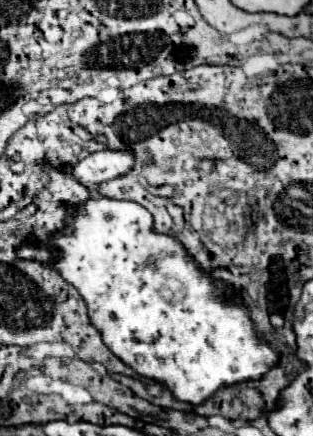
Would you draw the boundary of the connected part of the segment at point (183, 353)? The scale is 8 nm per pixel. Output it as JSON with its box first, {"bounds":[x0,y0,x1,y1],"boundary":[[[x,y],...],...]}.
{"bounds":[17,198,279,404],"boundary":[[[91,198],[87,200],[85,206],[79,206],[79,208],[73,208],[71,210],[71,224],[57,232],[53,236],[53,246],[55,250],[47,248],[45,244],[37,244],[37,246],[23,246],[17,250],[17,254],[21,258],[29,258],[29,260],[41,260],[43,264],[47,266],[55,266],[61,276],[73,284],[79,294],[83,296],[85,304],[87,304],[87,310],[89,310],[89,318],[93,322],[93,326],[101,332],[103,336],[103,342],[109,346],[109,350],[119,356],[127,366],[131,366],[139,376],[145,376],[145,378],[153,378],[153,380],[163,380],[167,384],[167,388],[173,392],[173,396],[177,400],[183,400],[183,402],[189,402],[189,404],[201,404],[203,400],[207,400],[211,394],[215,394],[219,388],[223,386],[229,386],[229,384],[235,384],[235,382],[245,382],[245,380],[253,380],[253,378],[261,378],[271,366],[277,364],[279,360],[279,352],[275,348],[271,348],[269,344],[265,344],[263,340],[257,338],[255,330],[253,330],[253,322],[247,318],[245,314],[245,308],[241,306],[239,298],[231,298],[231,300],[225,300],[225,298],[219,298],[219,290],[217,286],[213,284],[211,278],[207,278],[205,274],[201,274],[195,266],[195,262],[187,256],[185,248],[183,246],[175,246],[173,238],[171,236],[165,236],[165,234],[157,234],[153,232],[153,218],[149,214],[147,208],[143,208],[141,204],[137,202],[131,202],[131,200],[109,200],[109,198]]]}

